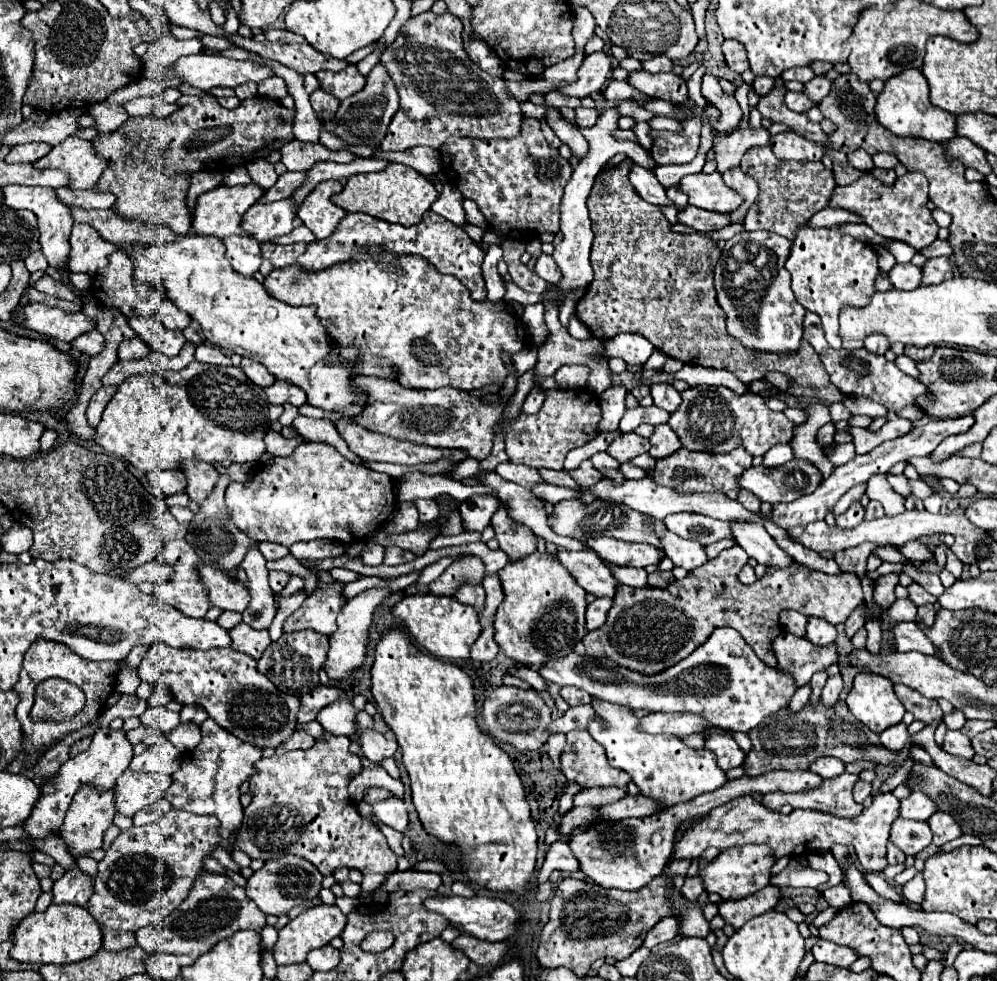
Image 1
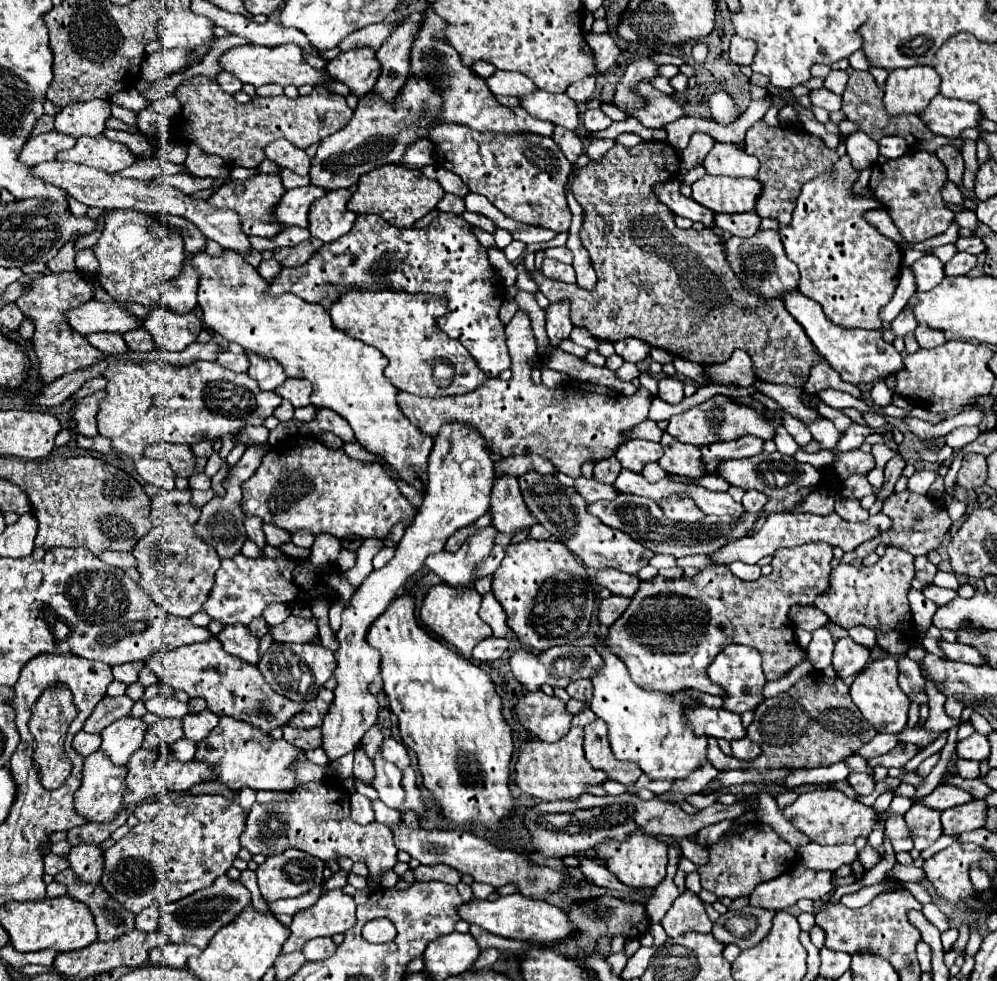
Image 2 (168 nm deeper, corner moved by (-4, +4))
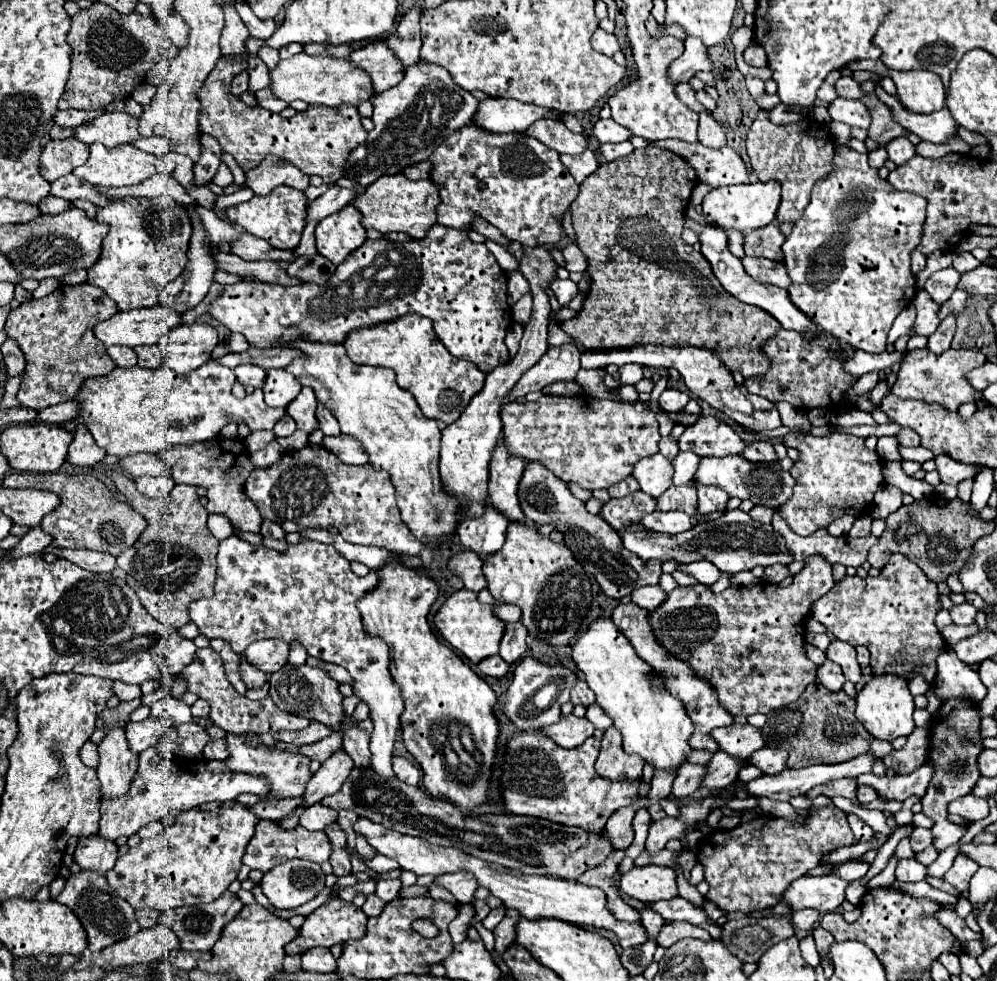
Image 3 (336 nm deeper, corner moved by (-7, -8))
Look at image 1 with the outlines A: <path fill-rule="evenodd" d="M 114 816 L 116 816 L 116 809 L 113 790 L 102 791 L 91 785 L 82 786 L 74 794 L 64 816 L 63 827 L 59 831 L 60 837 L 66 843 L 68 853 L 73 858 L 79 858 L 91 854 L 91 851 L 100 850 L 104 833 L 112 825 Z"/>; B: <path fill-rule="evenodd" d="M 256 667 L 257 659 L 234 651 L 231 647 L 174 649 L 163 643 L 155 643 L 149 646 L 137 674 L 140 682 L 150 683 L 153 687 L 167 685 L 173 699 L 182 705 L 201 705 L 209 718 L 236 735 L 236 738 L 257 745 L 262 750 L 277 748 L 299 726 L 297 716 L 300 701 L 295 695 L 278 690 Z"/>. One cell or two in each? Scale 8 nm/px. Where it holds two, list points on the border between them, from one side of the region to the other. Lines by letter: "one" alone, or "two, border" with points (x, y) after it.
A: one
B: one

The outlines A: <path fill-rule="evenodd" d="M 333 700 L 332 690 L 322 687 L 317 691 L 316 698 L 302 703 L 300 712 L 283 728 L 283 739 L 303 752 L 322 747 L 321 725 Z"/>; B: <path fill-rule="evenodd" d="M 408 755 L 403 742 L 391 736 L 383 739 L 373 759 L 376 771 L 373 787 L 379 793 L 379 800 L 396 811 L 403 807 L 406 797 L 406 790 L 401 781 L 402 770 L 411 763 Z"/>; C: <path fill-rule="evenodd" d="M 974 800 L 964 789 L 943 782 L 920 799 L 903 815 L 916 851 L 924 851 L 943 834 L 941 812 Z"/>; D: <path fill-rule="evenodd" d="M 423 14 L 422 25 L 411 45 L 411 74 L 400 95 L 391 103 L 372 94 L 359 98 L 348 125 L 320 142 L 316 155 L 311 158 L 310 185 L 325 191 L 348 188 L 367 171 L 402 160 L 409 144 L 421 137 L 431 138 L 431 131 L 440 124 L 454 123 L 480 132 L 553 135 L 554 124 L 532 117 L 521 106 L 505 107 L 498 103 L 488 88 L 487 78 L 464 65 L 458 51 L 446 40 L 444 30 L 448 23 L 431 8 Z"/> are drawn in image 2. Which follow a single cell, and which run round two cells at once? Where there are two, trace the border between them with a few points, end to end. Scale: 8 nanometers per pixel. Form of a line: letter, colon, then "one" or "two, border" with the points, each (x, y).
A: two, border (288, 725), (302, 728), (320, 727)
B: two, border (377, 754), (395, 764), (401, 770)
C: two, border (915, 804), (924, 804), (940, 812)
D: two, border (411, 75), (431, 82), (440, 96), (440, 105), (435, 117), (424, 127), (422, 136)

